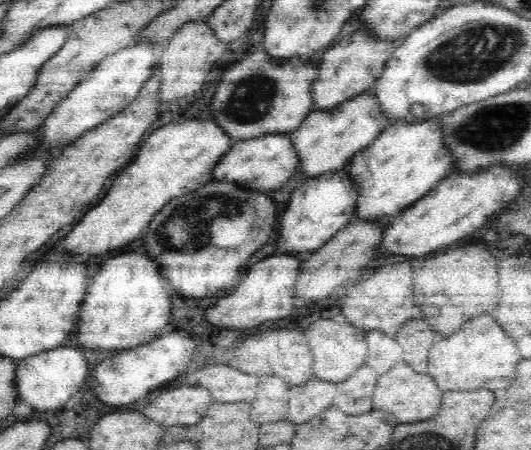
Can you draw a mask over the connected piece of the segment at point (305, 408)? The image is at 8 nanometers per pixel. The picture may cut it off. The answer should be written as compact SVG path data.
M309 380L303 386L295 386L295 392L289 392L287 420L295 424L307 422L315 414L334 406L336 392L336 383L327 380Z

